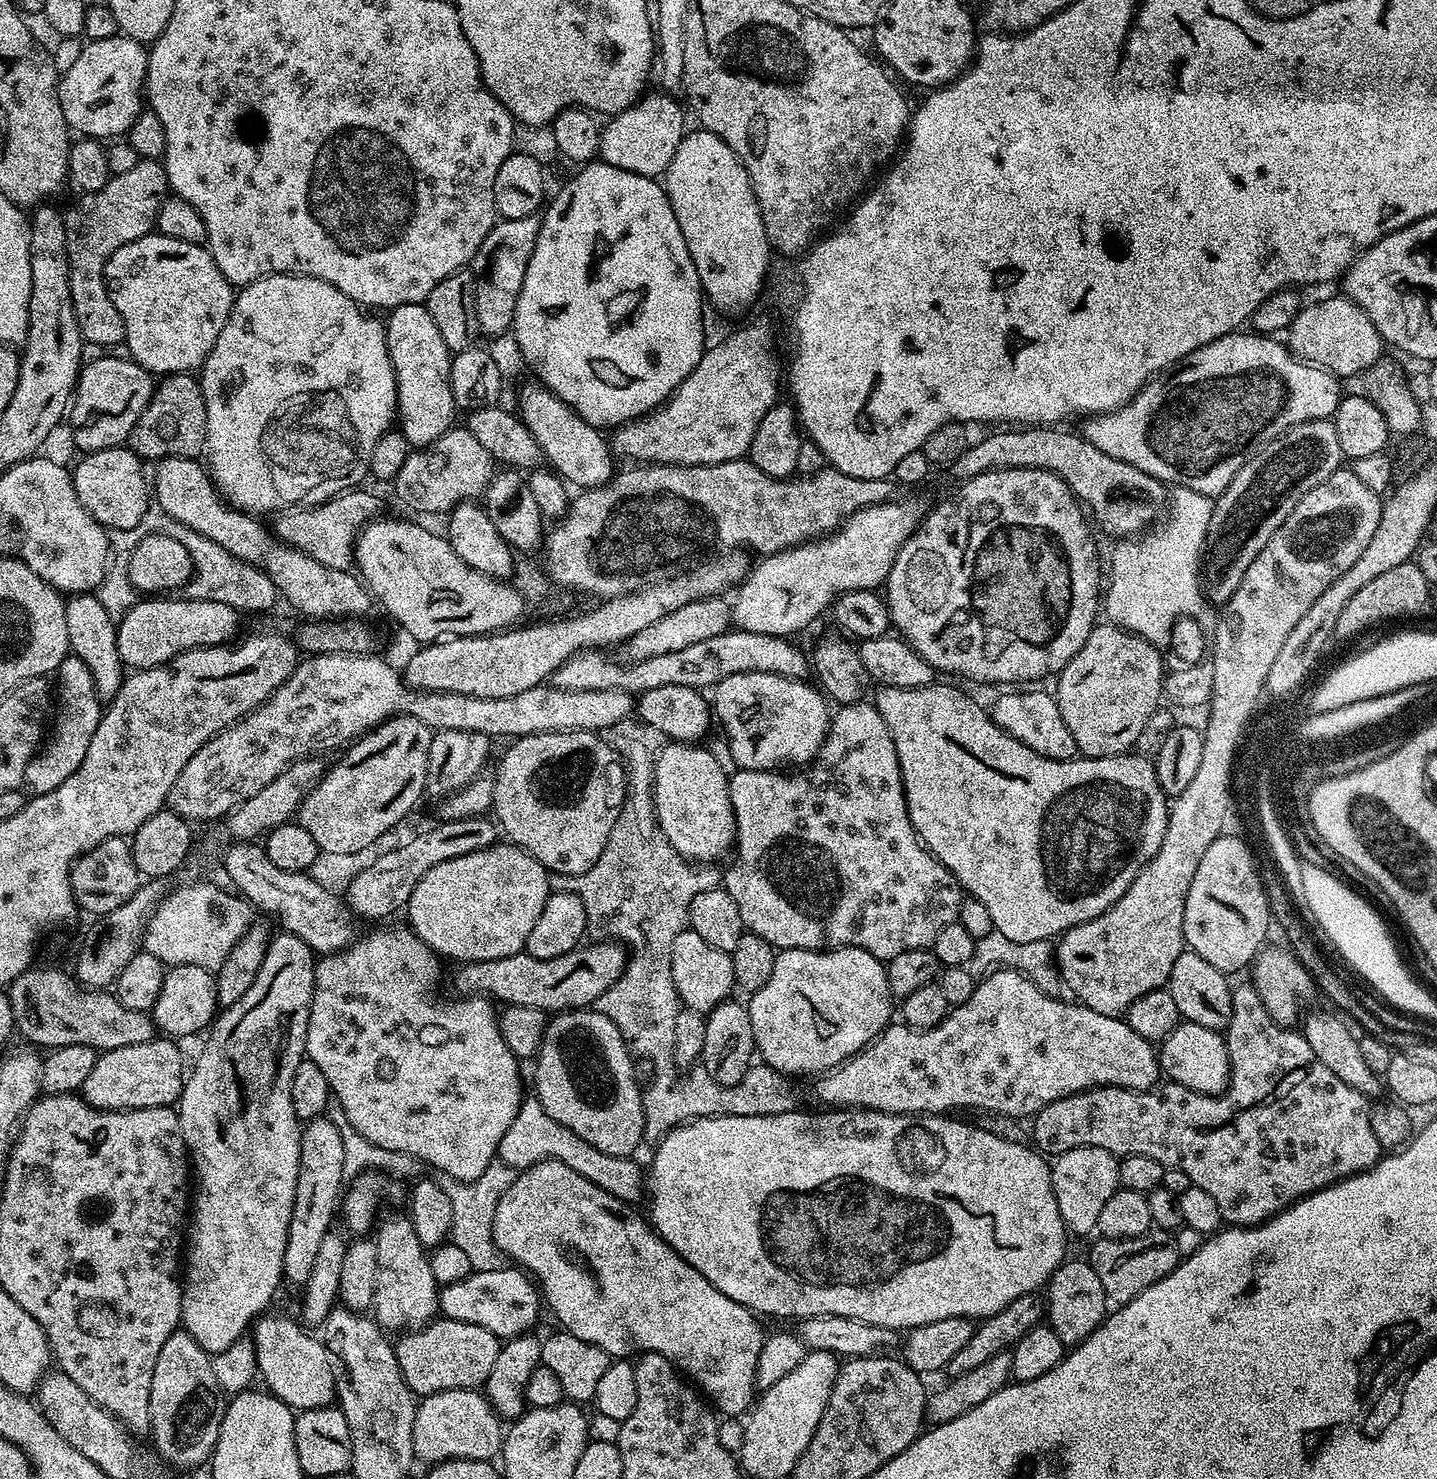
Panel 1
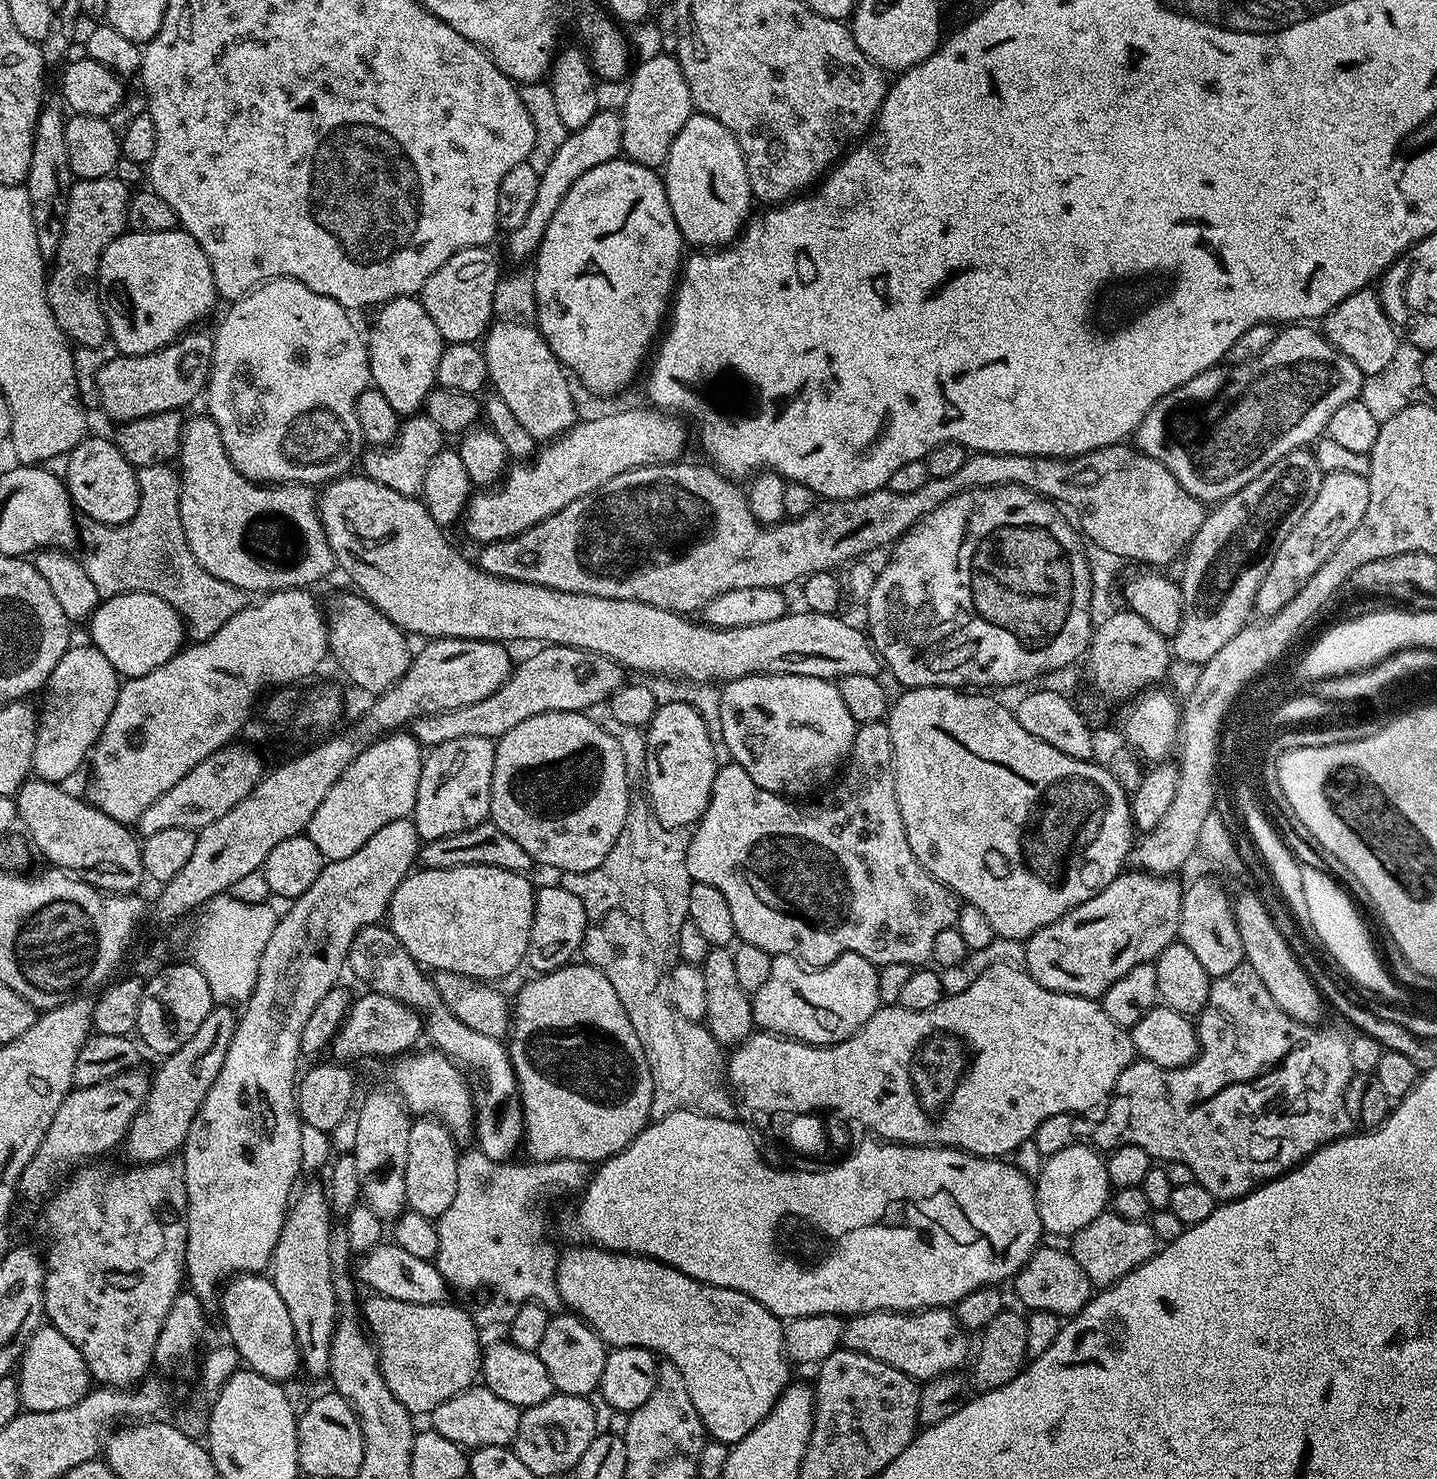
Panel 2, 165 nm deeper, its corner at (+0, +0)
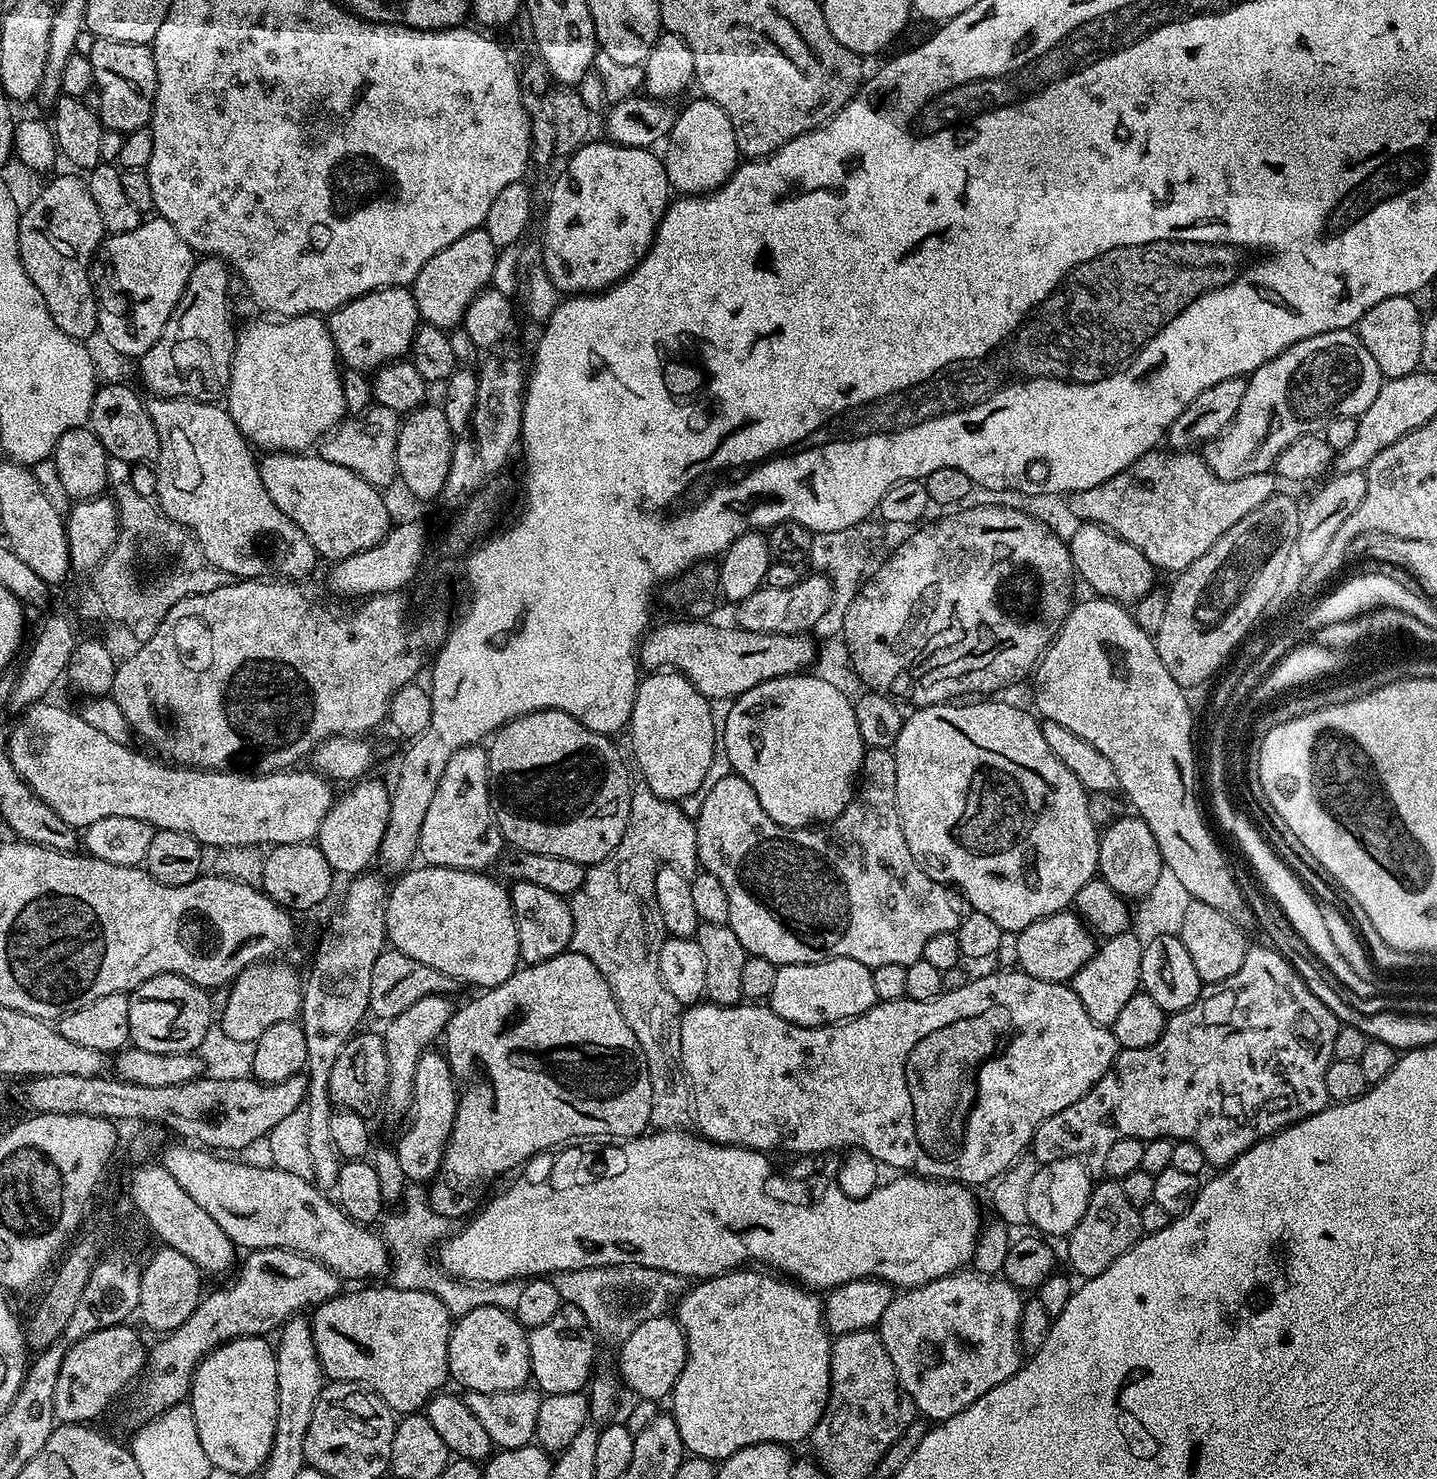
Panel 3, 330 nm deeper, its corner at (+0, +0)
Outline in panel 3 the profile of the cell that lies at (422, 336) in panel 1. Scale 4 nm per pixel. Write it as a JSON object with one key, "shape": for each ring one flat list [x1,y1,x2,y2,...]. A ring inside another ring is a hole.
{"shape":[[407,287,375,288,362,294,327,317,326,323,334,338,336,355,344,368,365,374,394,360,407,357,412,351,416,329,420,327,420,311]]}

